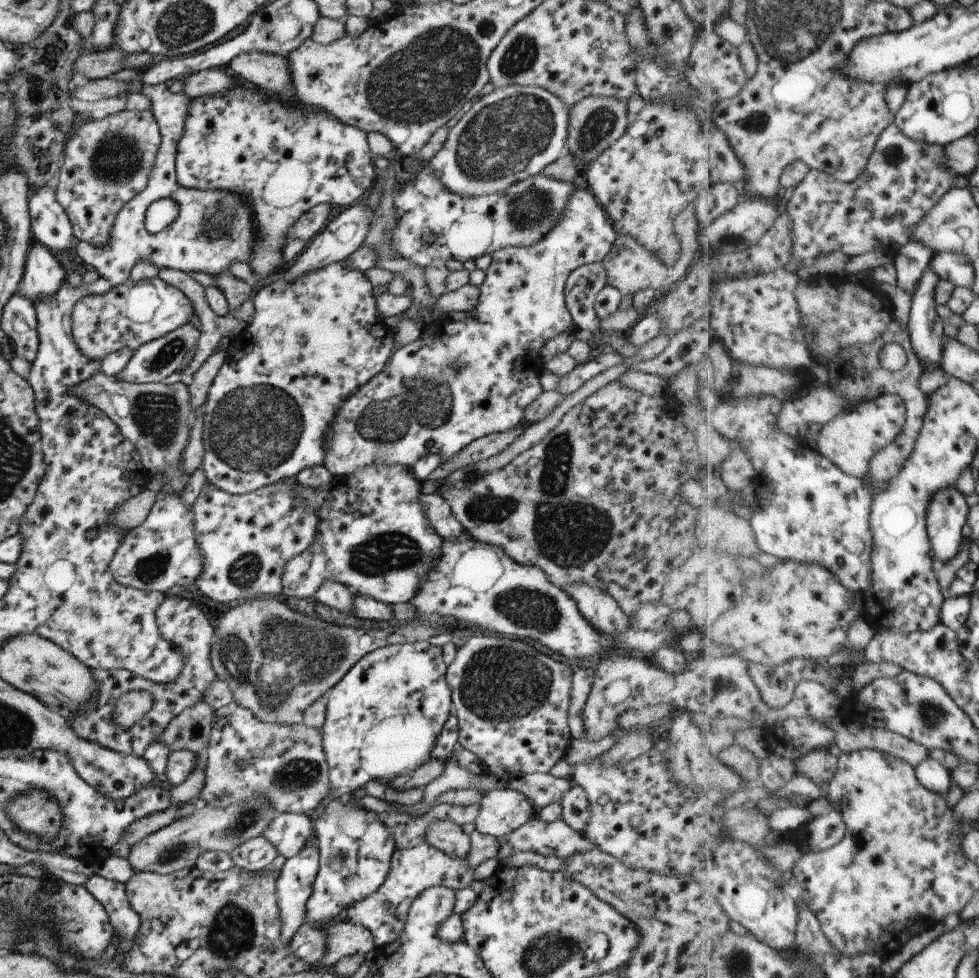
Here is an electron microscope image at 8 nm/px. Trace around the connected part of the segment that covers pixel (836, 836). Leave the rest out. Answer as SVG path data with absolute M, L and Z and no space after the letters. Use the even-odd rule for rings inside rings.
M831 811L826 816L815 817L806 832L809 848L812 851L823 851L842 842L847 835L847 828L842 815Z

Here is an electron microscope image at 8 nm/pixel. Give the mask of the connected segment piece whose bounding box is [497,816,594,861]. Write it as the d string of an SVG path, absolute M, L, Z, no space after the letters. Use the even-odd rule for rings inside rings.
M537 816L510 834L497 838L497 858L511 856L521 851L534 851L541 856L555 856L565 859L571 854L585 854L594 846L585 836L571 830L563 820L543 823Z

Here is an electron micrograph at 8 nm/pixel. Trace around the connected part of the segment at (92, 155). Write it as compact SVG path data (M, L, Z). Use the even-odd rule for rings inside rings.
M124 110L104 116L101 120L85 119L78 127L73 124L69 128L69 133L70 136L65 136L62 143L63 164L57 176L59 180L54 188L54 198L63 208L73 237L80 242L81 246L99 248L107 244L107 238L119 208L147 186L149 172L153 170L155 154L161 142L159 130L150 111Z

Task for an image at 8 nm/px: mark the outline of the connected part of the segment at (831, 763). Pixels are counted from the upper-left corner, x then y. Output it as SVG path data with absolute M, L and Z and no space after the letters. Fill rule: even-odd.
M824 748L809 752L796 761L798 775L805 776L823 786L825 782L833 781L838 771L838 759L834 758Z

